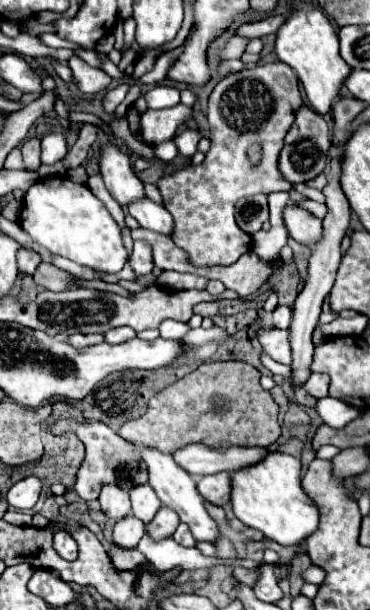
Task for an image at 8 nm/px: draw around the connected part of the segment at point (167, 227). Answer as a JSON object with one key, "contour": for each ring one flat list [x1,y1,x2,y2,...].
{"contour":[[144,198,140,202,130,204,128,212,138,220,138,224,142,228,164,234,164,236,172,236,172,230,174,230,172,214,164,206,154,204,150,198]]}

